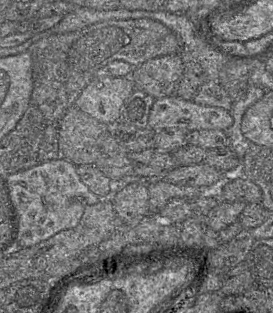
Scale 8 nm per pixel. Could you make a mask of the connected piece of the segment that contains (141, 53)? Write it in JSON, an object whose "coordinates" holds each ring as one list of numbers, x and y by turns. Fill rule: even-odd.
{"coordinates":[[141,18,107,20,70,33,49,34,34,42,28,52,33,62,31,104,41,111,47,123,58,123,96,72,108,63,120,60,135,68,156,57,182,55,182,46,165,25]]}

